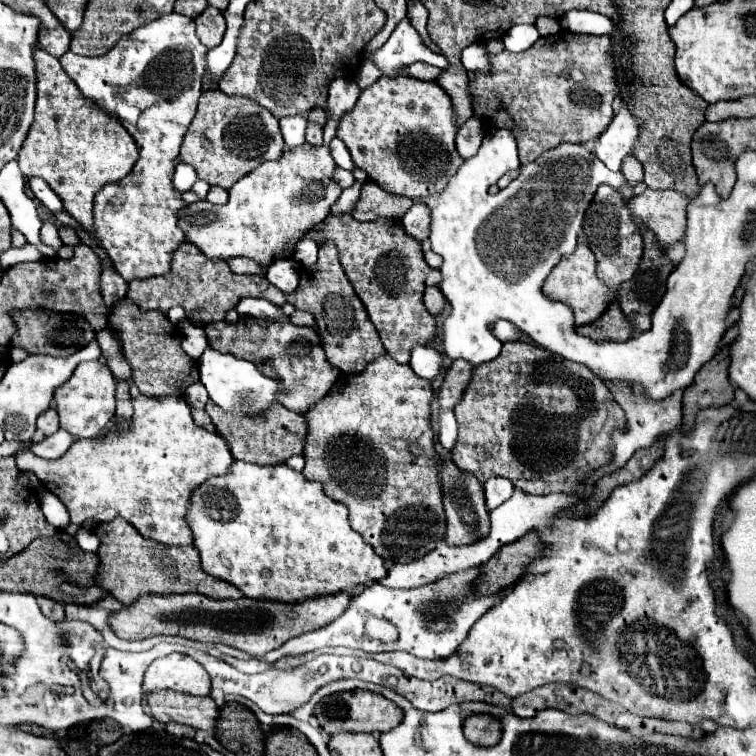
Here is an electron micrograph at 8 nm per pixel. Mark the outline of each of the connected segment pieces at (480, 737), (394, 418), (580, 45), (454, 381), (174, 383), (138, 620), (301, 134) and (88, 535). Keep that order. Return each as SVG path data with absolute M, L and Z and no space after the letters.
M471 715L465 719L463 723L463 731L465 737L475 743L475 745L483 745L483 747L491 747L497 745L501 739L501 721L493 715Z
M385 353L385 355L377 357L375 361L371 361L361 373L341 375L337 379L337 383L333 385L333 389L317 405L313 405L313 409L309 409L309 413L303 415L307 421L307 439L305 439L305 449L303 449L303 457L305 457L303 475L309 481L321 483L325 493L333 501L341 501L349 509L351 527L357 533L361 533L361 537L375 549L375 553L379 557L393 561L393 563L411 563L411 561L423 557L425 553L429 553L431 549L435 549L435 545L445 537L447 523L445 523L445 513L443 513L443 503L441 503L441 485L439 485L439 477L437 477L437 459L435 459L435 447L433 447L433 429L431 429L431 413L429 413L431 399L433 399L431 383L425 381L423 377L417 377L409 365L401 365L395 359L391 359L389 353Z
M561 31L549 37L539 37L539 41L523 53L503 51L499 55L489 55L491 71L475 71L475 77L469 83L469 97L473 105L473 117L483 123L487 131L507 129L513 133L519 149L521 165L535 161L547 149L569 141L569 143L587 143L601 135L613 119L613 99L617 97L615 69L609 63L611 39L607 35L575 35Z
M453 361L451 369L445 373L441 389L437 391L437 399L443 409L453 409L457 405L457 401L463 395L463 389L471 379L471 369L473 367L467 361Z
M119 301L109 315L109 325L119 333L123 355L133 369L131 379L139 387L141 395L181 397L191 383L199 381L197 367L195 367L197 363L181 347L183 331L177 325L173 325L163 313L139 311L135 303Z
M337 593L327 597L307 599L303 603L281 603L269 599L223 599L215 601L205 595L147 595L129 607L113 613L109 623L121 639L147 639L155 635L181 635L201 643L223 643L241 649L253 657L261 657L267 651L277 649L285 641L309 633L311 629L321 629L341 617L341 613L351 605L351 593Z
M293 115L293 117L283 117L279 121L281 133L285 139L287 147L297 147L305 143L305 131L307 131L307 119L305 115Z
M83 527L77 531L75 539L83 551L97 551L97 547L99 547L99 537L95 533L83 529Z

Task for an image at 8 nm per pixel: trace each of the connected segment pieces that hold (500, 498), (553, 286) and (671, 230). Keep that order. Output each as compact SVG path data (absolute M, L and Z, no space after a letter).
M489 477L489 481L483 483L483 489L485 489L489 509L495 509L501 503L505 503L515 491L513 483L509 479L505 479L505 477Z
M581 241L571 255L561 257L561 261L553 267L553 271L545 279L543 293L549 295L553 301L561 301L561 303L569 305L575 315L575 325L593 323L601 313L605 313L609 303L615 299L615 295L611 295L609 287L605 283L601 283L601 279L597 277L597 259L585 241Z
M647 189L641 195L629 199L629 211L635 221L649 229L657 245L667 251L685 233L685 205L689 197L677 191L651 191Z

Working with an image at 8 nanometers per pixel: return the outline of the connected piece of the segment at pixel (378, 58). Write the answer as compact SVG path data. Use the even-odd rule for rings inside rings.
M407 17L395 27L387 43L377 51L367 51L367 57L381 71L381 77L397 77L403 73L405 67L417 61L425 61L431 65L435 65L436 61L436 65L440 65L442 69L449 65L442 54L431 51L421 43L419 33L413 29Z

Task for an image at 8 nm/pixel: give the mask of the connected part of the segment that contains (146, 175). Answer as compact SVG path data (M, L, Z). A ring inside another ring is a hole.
M173 11L169 15L157 17L155 21L137 27L133 33L125 35L115 47L111 47L101 57L83 57L67 51L59 59L63 69L69 73L69 77L73 77L79 91L93 105L101 107L101 105L129 103L139 107L141 111L137 125L135 127L129 125L129 135L135 139L139 149L139 161L135 163L133 171L125 179L105 185L95 195L95 205L93 205L97 237L103 249L107 251L107 255L111 257L115 269L121 273L125 281L147 279L147 277L169 273L173 251L181 243L185 243L185 235L177 225L177 209L183 209L185 203L181 201L181 193L173 187L171 179L173 179L175 159L179 157L183 135L187 133L187 127L193 121L197 111L197 101L201 95L201 79L205 73L205 59L203 59L205 53L207 47L195 35L195 21Z

